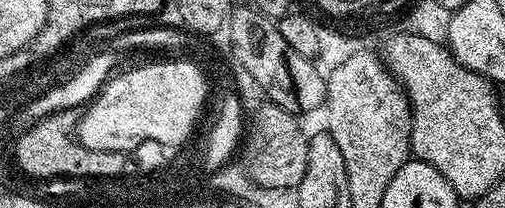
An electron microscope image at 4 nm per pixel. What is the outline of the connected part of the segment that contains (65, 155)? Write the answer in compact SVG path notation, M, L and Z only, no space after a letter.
M77 108L54 112L24 132L19 145L19 159L22 160L23 167L30 169L30 172L37 172L39 175L49 175L60 171L117 172L118 168L121 168L123 152L88 150L88 146L84 146L78 141L79 115L80 112Z

